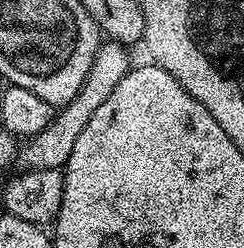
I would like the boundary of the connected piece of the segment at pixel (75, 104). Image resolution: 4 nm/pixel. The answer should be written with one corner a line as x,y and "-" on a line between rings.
101,42
94,57
94,63
90,65
90,73
86,73
86,81
82,81
82,89
78,89
78,93
72,100
55,112
52,122
46,125
46,129
31,136
25,142
28,144
25,147
23,144
19,148
18,163
21,163
21,168
30,171
60,171
63,168
70,153
74,153
74,144
78,141
78,133
82,133
82,129
86,129
86,121
90,121
90,117
94,117
98,105
102,105
102,101
106,101
106,97
110,97
110,93
114,93
114,85
118,85
118,81
122,81
122,77
126,77
126,73
130,70
128,55
124,51
127,50
123,43

